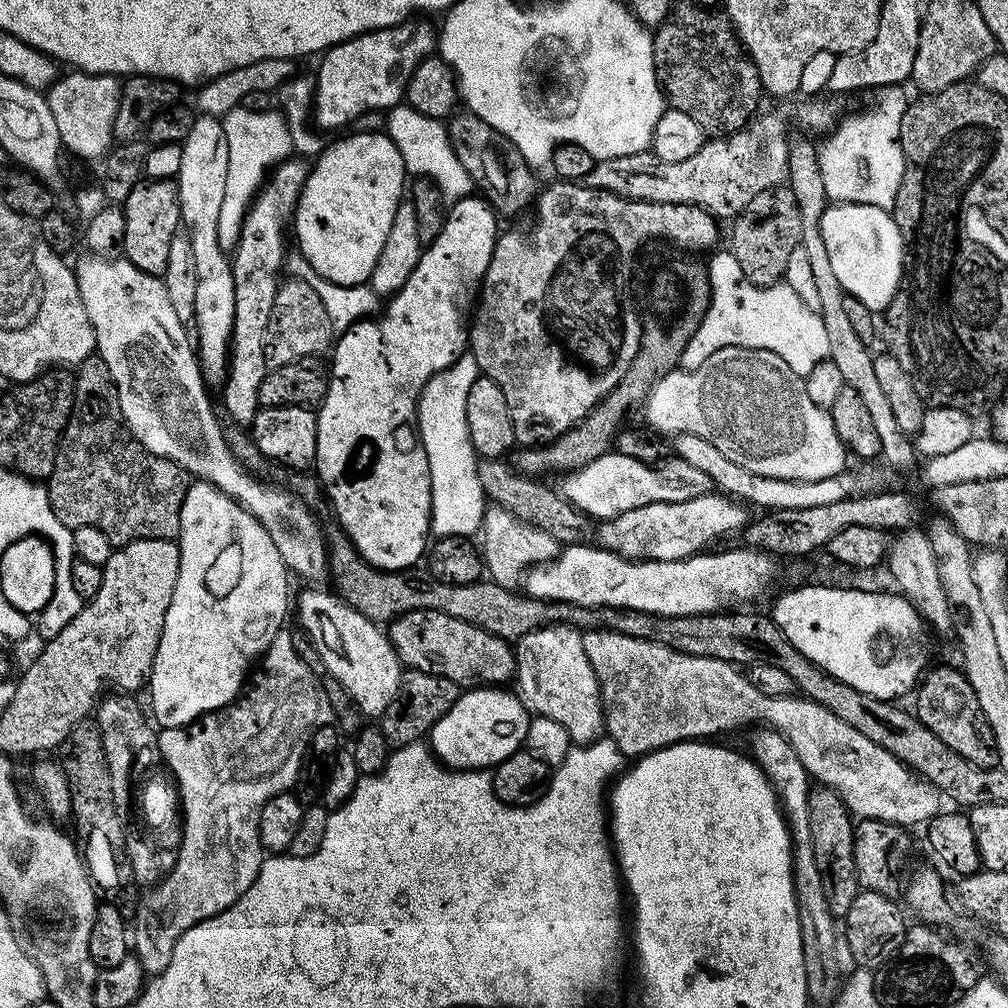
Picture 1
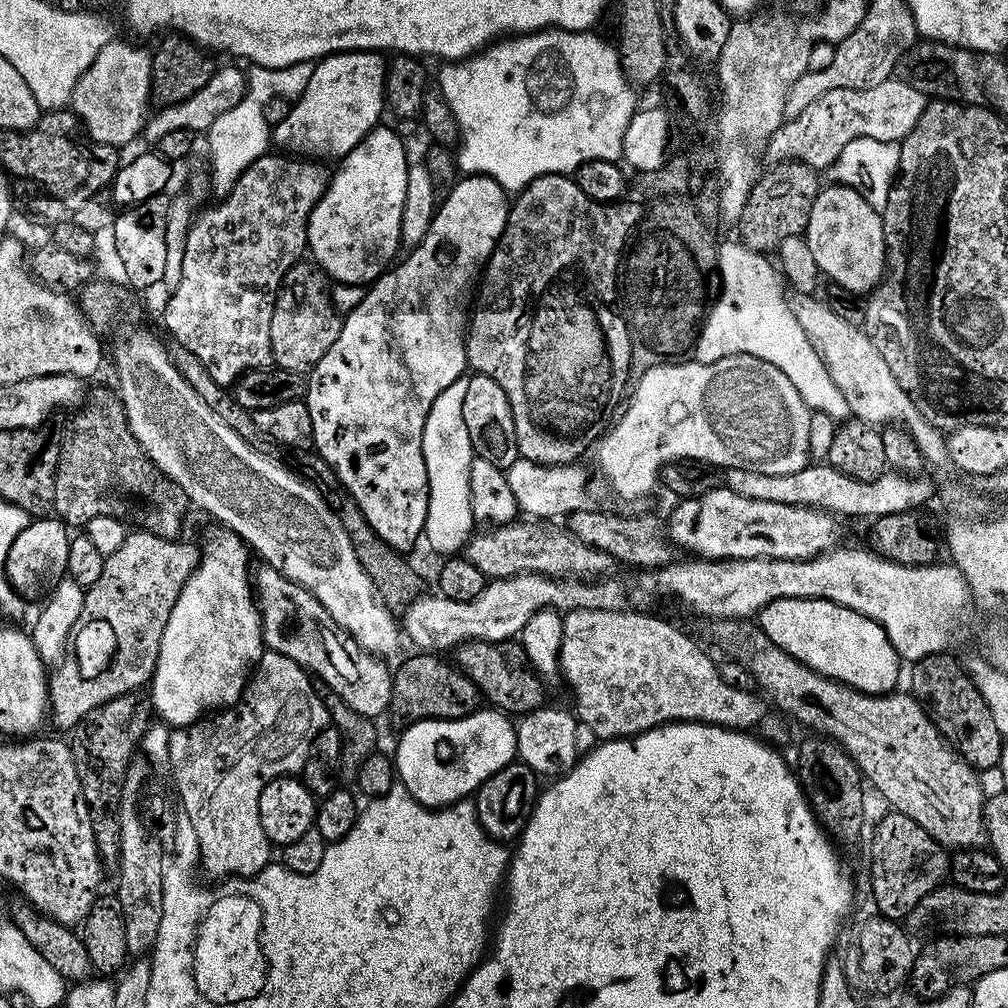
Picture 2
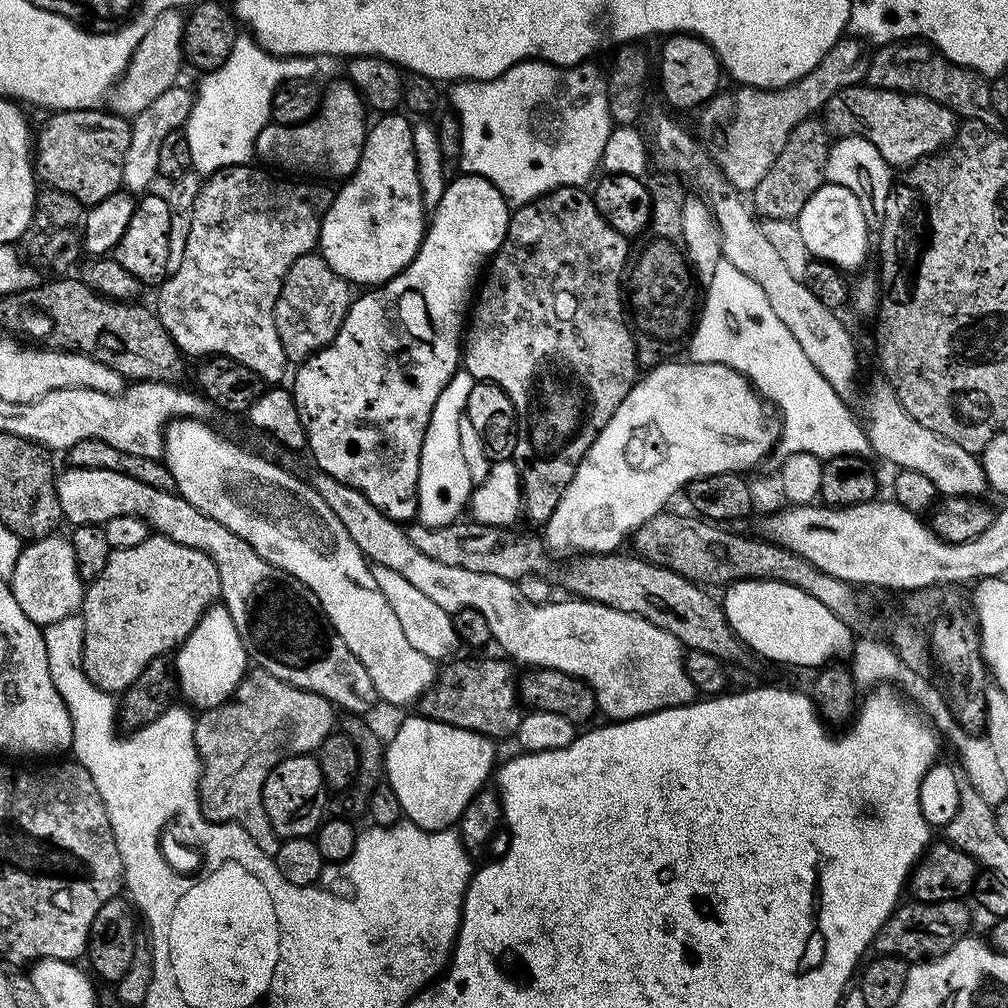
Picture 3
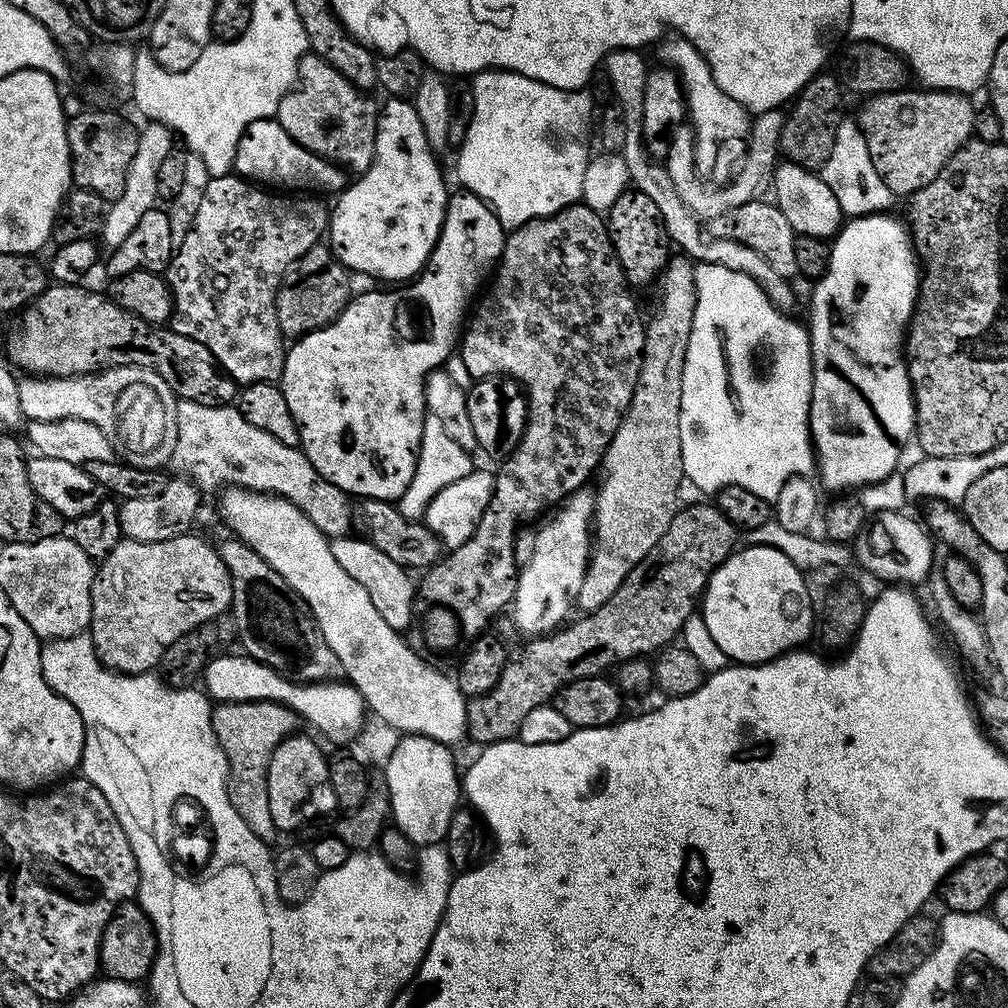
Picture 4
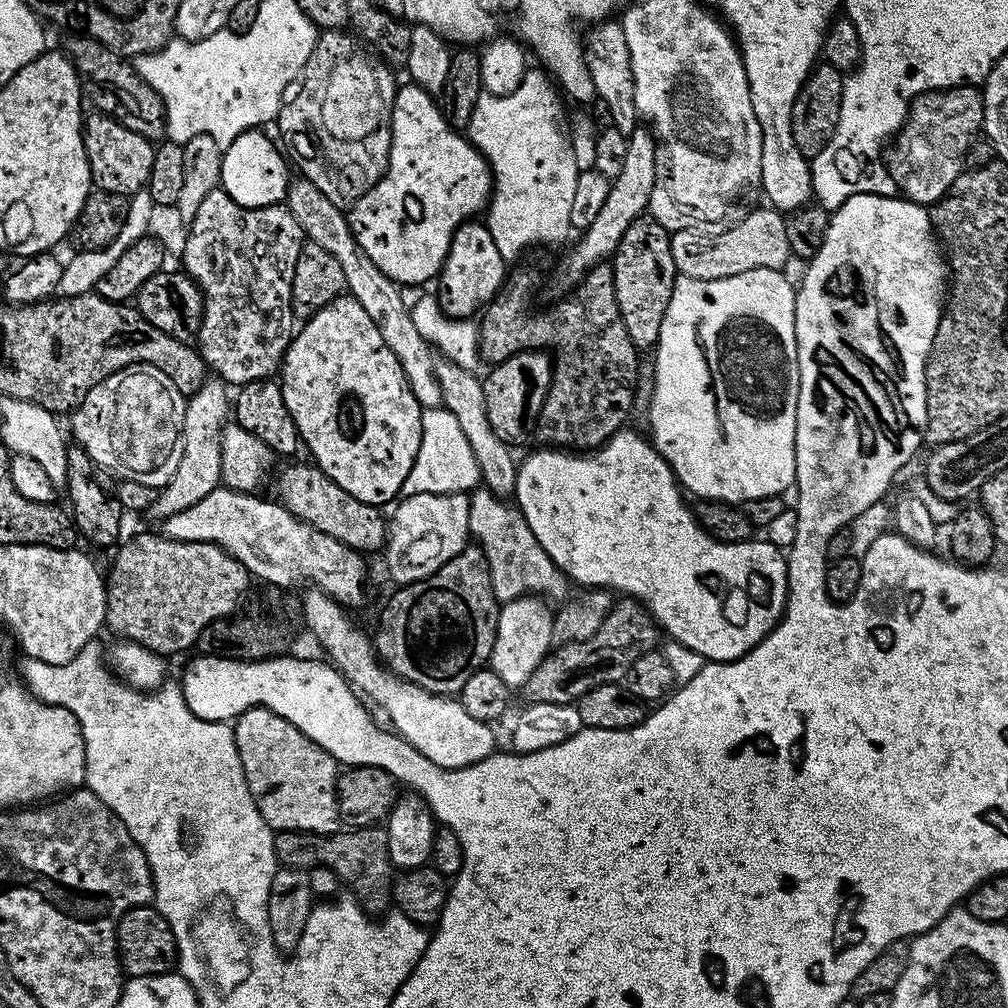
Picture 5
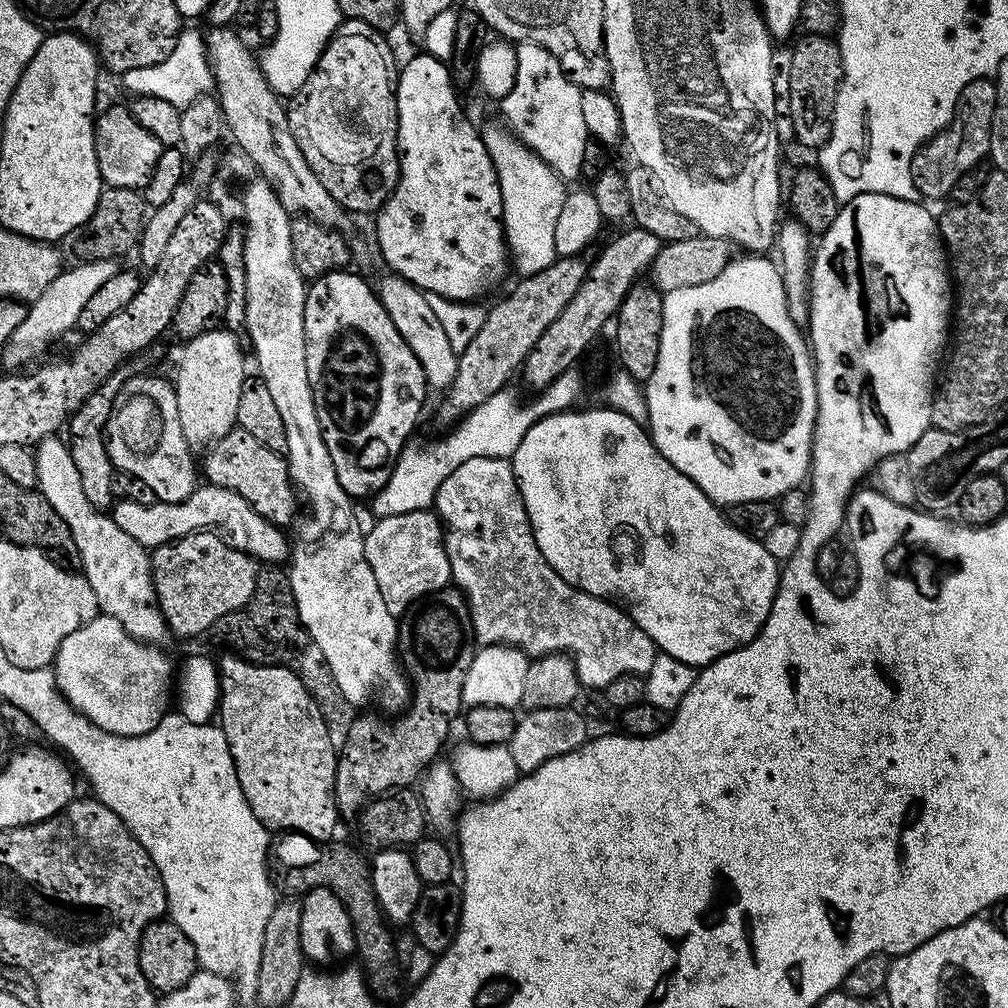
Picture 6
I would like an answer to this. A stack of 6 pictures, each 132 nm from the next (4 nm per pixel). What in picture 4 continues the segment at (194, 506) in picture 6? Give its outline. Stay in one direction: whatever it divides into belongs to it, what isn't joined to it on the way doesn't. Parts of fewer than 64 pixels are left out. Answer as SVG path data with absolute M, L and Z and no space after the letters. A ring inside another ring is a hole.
M356 534L337 536L332 540L332 553L334 558L338 558L338 566L350 574L358 586L370 594L370 602L374 602L378 614L382 614L382 619L394 629L394 631L404 634L413 627L414 617L412 615L412 604L416 600L417 585L411 580L409 569L394 562L394 558L386 558L378 546L374 546L366 538L360 540Z

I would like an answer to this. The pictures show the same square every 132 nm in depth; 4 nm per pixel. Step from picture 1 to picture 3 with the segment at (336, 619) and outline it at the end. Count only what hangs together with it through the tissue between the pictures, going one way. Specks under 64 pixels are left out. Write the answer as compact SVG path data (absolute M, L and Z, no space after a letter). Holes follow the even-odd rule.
M65 467L64 473L56 476L56 493L60 503L60 515L69 525L99 524L103 525L110 518L119 516L136 516L144 521L153 533L170 538L182 546L190 546L194 550L202 550L218 566L218 582L220 583L219 599L234 618L234 626L238 626L238 634L244 643L244 649L263 671L274 674L274 678L282 678L282 682L290 682L307 692L318 694L329 700L337 709L345 708L348 714L368 714L378 704L376 687L370 682L370 674L366 674L366 666L358 662L358 658L342 642L342 638L334 630L332 623L326 618L318 598L309 592L307 586L298 582L281 568L266 562L234 530L226 530L222 522L214 522L202 510L198 510L186 498L176 492L158 490L154 486L146 486L146 482L138 482L121 472L109 468L73 468Z

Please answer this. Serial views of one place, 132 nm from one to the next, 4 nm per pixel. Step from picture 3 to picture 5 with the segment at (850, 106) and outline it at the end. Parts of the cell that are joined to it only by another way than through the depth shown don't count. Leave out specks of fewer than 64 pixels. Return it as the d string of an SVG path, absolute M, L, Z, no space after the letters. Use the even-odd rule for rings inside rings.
M979 87L945 88L916 97L908 106L908 117L895 137L892 153L886 156L899 195L914 204L937 204L965 171L968 147L981 135L983 126L984 97Z

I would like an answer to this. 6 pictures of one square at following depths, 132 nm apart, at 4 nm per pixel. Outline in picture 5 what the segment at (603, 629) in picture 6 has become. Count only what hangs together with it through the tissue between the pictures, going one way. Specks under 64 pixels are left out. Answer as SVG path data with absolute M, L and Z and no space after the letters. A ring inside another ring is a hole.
M480 486L471 493L468 505L468 531L471 539L484 551L490 570L490 582L494 586L497 600L519 600L525 594L543 594L549 601L565 599L563 596L568 592L569 581L548 557L546 550L542 550L538 538L534 538L534 530L530 530L526 518L515 503L494 495L489 488Z

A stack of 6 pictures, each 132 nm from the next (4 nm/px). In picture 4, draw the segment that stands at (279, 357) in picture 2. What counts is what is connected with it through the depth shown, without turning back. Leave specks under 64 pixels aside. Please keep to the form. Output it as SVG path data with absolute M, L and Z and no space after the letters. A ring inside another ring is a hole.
M323 243L315 244L302 258L298 258L288 267L288 272L284 276L284 281L280 284L280 289L276 291L276 313L278 314L278 326L280 331L288 338L299 338L310 334L314 330L324 328L340 317L340 311L345 308L353 295L354 289L348 281L350 277L349 269L341 264L340 259L336 257L331 247Z

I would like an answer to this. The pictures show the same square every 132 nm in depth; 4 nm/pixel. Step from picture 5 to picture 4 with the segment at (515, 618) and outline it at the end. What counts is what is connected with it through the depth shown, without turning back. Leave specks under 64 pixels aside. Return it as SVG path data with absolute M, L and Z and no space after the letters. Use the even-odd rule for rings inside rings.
M588 490L572 493L563 501L560 510L544 529L536 532L530 564L519 569L516 577L516 598L510 612L516 615L517 622L528 634L551 633L569 619L568 611L574 608L578 590L582 590L582 578L594 547L590 535L594 528L593 493Z

